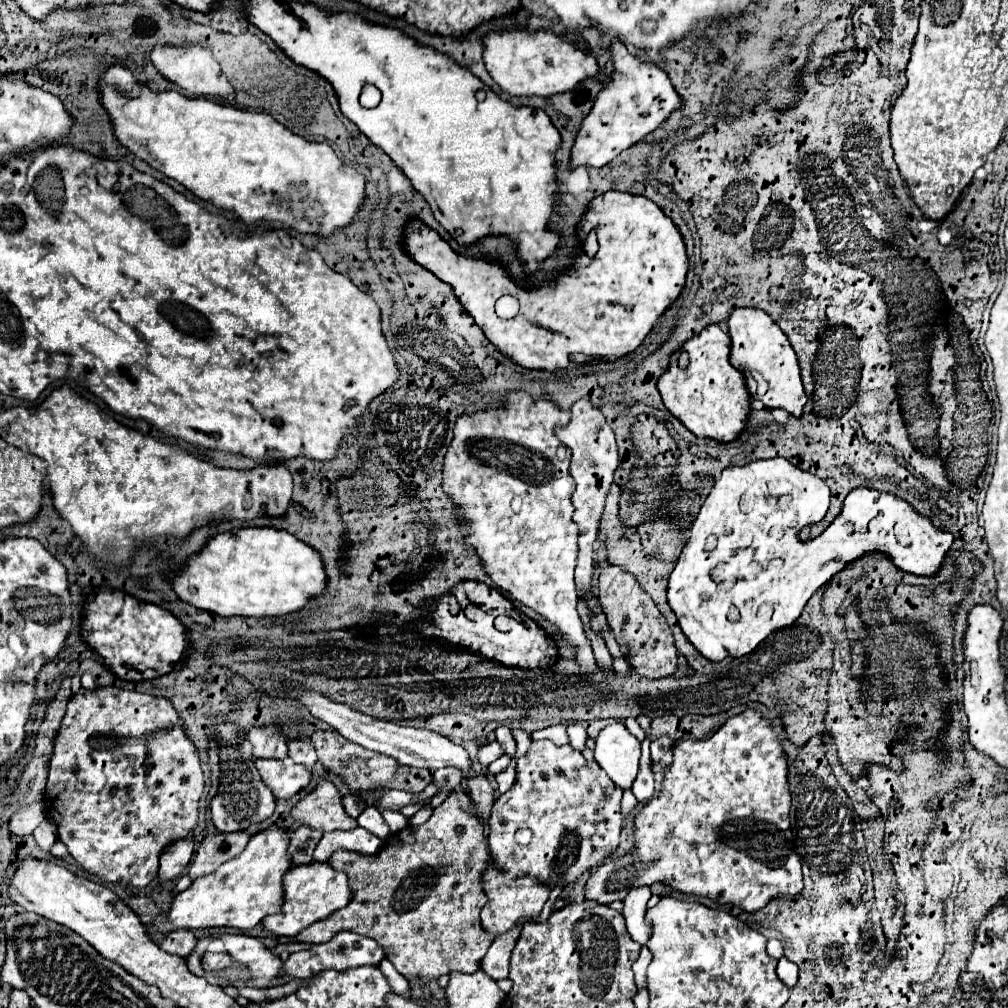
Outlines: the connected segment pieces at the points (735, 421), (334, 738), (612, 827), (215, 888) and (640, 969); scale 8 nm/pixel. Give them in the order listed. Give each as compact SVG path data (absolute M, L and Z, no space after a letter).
M709 324L697 336L689 338L683 344L683 350L689 354L689 364L679 368L673 356L667 370L657 380L667 410L695 436L707 436L719 442L735 440L747 422L751 398L743 384L743 374L729 364L729 336L719 324Z
M315 730L311 736L311 742L315 744L321 764L329 772L337 772L341 776L341 780L351 788L351 792L359 794L363 798L365 798L367 790L377 790L377 788L381 788L381 782L391 780L397 772L397 766L399 766L395 758L383 756L379 752L371 752L371 750L339 736L339 732L335 732L335 730Z
M541 740L541 742L531 742L529 750L525 756L521 756L517 760L517 778L515 784L497 798L493 814L491 814L491 822L489 822L489 850L493 856L493 862L507 872L509 876L535 876L539 878L543 884L547 886L557 886L557 884L573 884L585 870L595 868L599 862L603 862L607 856L611 856L619 844L619 832L621 832L621 794L623 790L615 788L615 784L611 782L611 778L603 772L603 768L599 768L597 762L587 762L583 758L581 752L577 752L575 748L567 746L557 746L551 740Z
M271 826L259 834L255 834L247 848L243 850L241 856L225 862L223 866L219 866L213 874L195 878L193 884L185 890L179 892L173 900L171 912L169 914L161 914L155 920L155 926L163 932L169 934L175 928L237 928L237 930L251 930L253 926L257 926L267 914L271 912L279 912L279 908L283 906L283 876L285 872L291 868L291 856L287 852L289 848L289 832L279 828L279 826Z
M642 946L640 954L641 955L633 964L632 970L634 972L635 984L638 988L646 988L646 970L650 963L650 958L648 955L652 955L647 946Z

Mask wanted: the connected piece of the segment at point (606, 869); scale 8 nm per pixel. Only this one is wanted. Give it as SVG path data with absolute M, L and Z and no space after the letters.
M747 708L745 712L729 718L709 740L685 740L677 742L673 746L673 758L671 764L665 770L665 778L661 784L661 790L639 810L635 816L635 848L623 858L617 860L607 860L601 864L587 880L585 884L585 898L595 900L599 904L611 904L613 900L623 900L631 888L641 888L641 886L653 886L657 882L671 886L677 892L685 894L699 894L707 896L719 904L735 904L745 912L757 912L765 908L771 900L775 898L791 898L803 890L803 874L801 874L801 860L793 850L793 834L791 834L791 824L789 824L789 810L791 810L791 790L787 782L787 758L783 752L783 746L773 732L771 722L753 708Z

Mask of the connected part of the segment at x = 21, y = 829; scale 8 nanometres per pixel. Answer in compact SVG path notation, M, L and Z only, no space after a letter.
M29 804L29 806L23 806L19 808L11 820L9 820L9 830L11 834L17 834L17 836L27 836L27 834L33 834L33 830L47 818L45 814L45 808L43 804Z

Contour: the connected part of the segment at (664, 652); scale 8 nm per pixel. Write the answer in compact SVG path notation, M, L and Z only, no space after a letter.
M603 566L599 574L599 590L597 590L601 608L607 616L609 626L615 632L615 638L621 646L625 660L633 666L639 676L649 680L667 678L677 672L677 646L673 640L671 626L657 610L653 598L643 590L633 574L629 574L621 566Z

